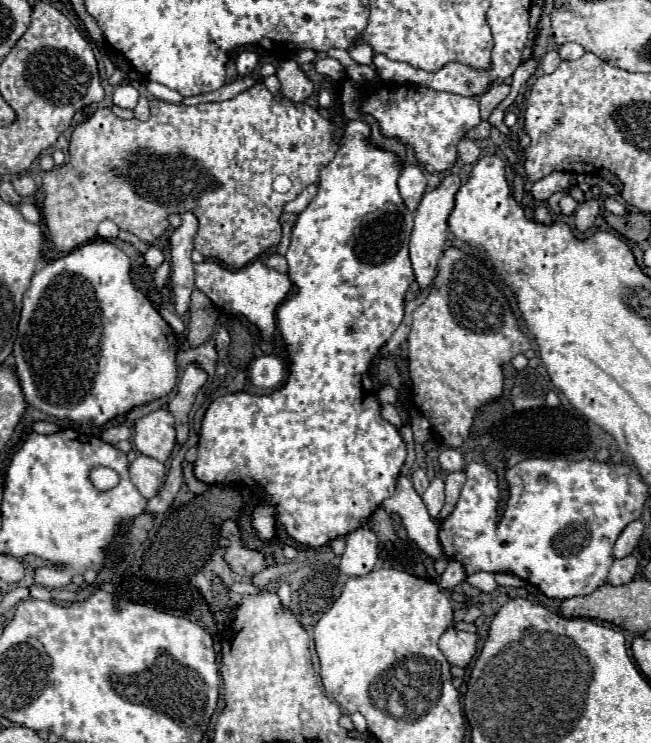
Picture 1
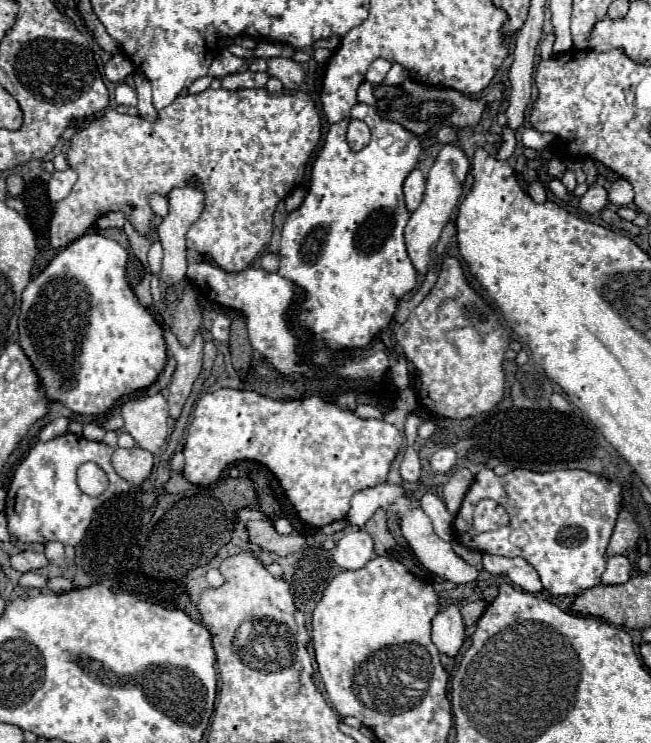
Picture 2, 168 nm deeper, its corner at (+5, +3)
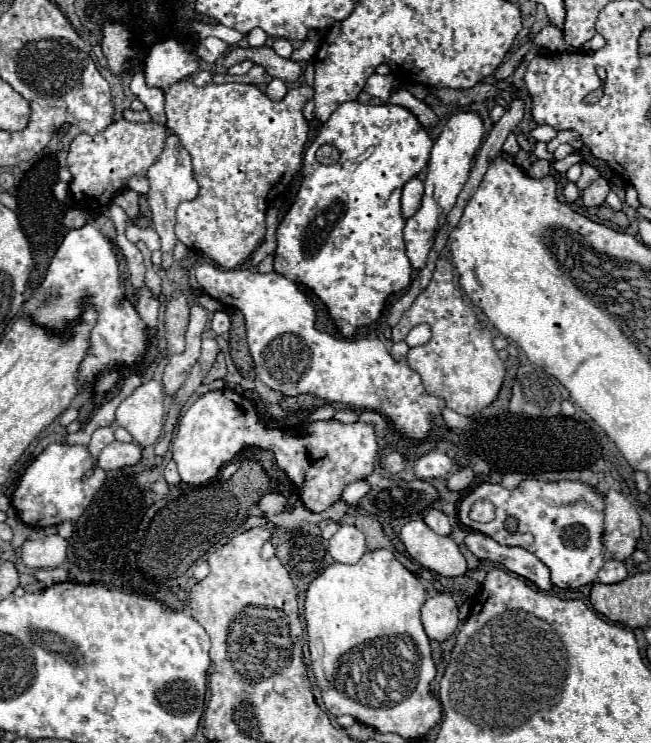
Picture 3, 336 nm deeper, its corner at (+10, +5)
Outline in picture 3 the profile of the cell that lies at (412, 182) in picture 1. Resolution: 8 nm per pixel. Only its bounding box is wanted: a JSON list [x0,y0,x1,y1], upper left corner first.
[402,177,424,217]

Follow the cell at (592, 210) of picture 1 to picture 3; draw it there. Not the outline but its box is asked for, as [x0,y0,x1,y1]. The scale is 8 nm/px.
[582,177,610,207]

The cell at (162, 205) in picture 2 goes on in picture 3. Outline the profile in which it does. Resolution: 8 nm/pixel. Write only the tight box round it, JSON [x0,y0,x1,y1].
[128,177,150,197]

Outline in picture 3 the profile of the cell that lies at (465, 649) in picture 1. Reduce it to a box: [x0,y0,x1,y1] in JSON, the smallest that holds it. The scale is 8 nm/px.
[422,593,458,641]

